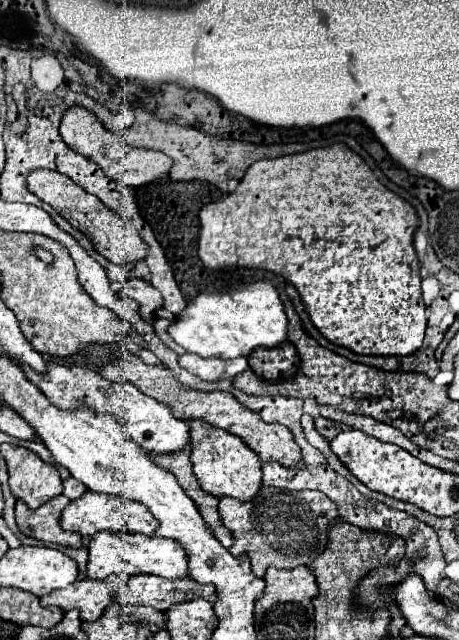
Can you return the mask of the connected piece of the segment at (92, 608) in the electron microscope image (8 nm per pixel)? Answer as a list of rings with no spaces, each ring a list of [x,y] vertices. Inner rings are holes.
[[[108,576],[104,580],[82,578],[74,584],[54,590],[44,596],[44,606],[58,606],[62,610],[80,610],[80,618],[92,622],[102,616],[104,608],[114,602],[116,592],[116,576]]]

